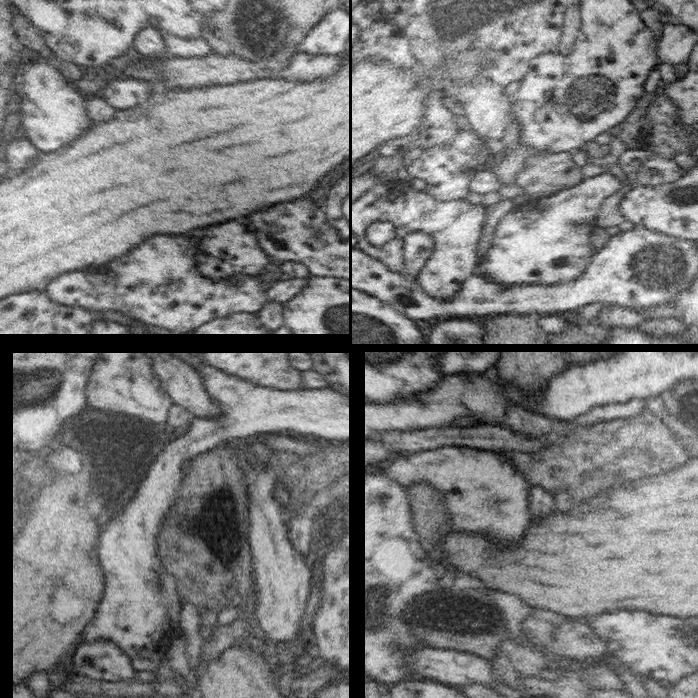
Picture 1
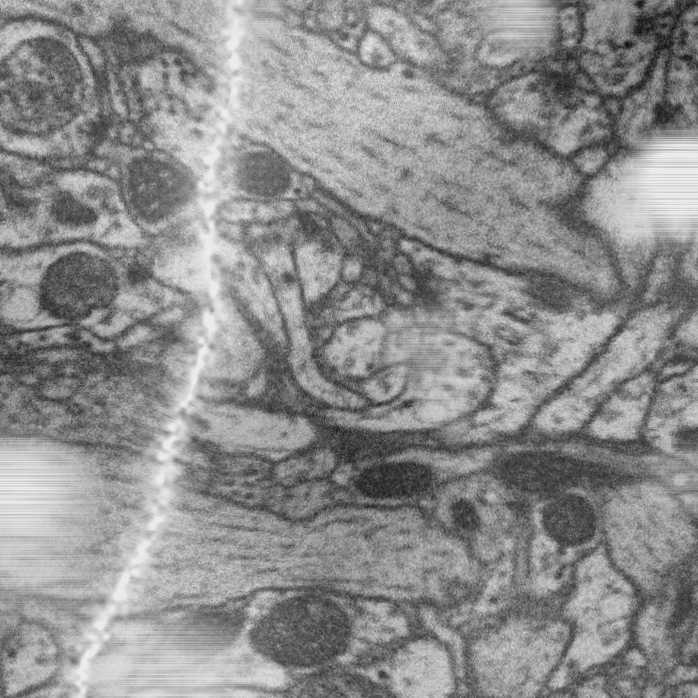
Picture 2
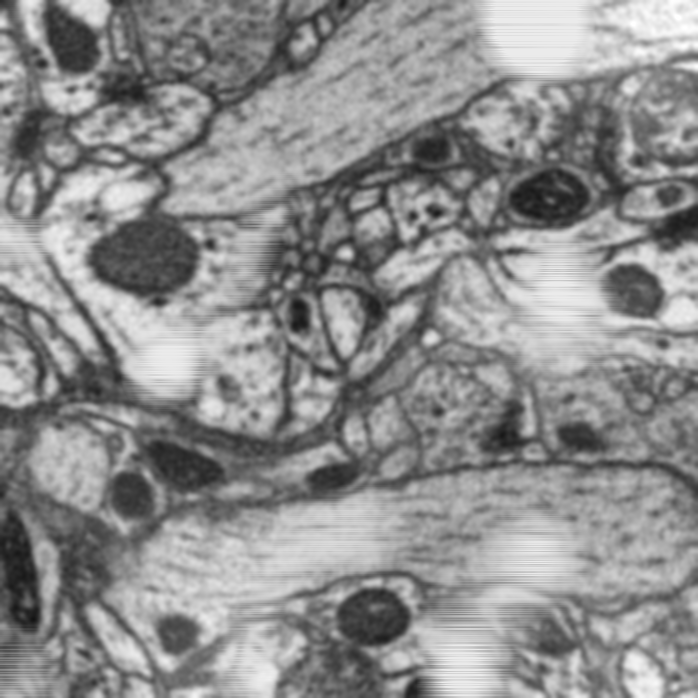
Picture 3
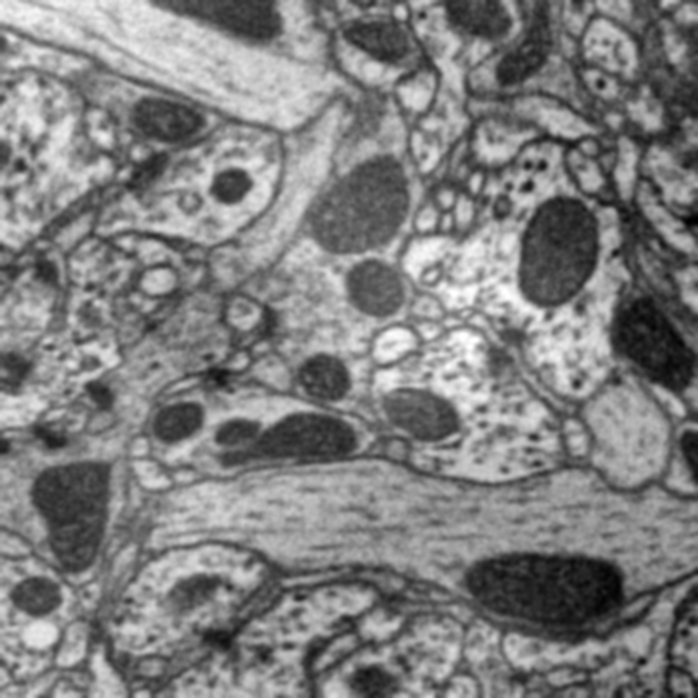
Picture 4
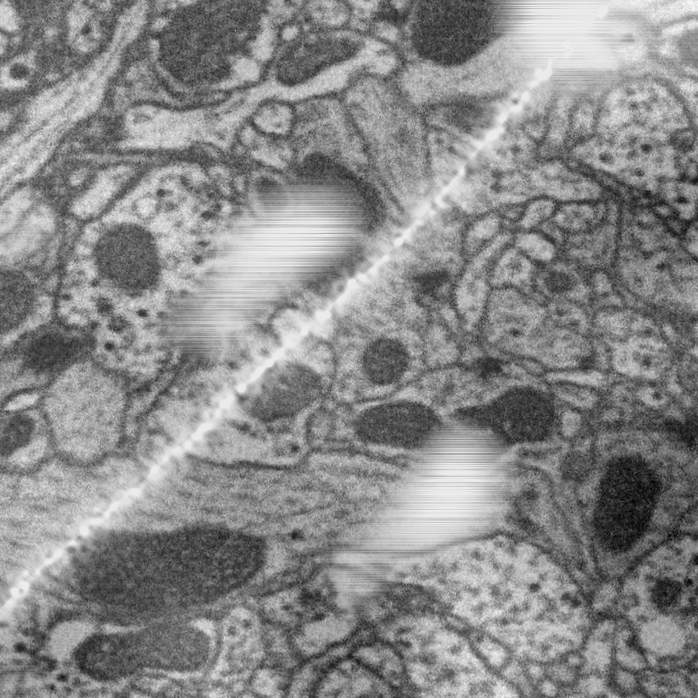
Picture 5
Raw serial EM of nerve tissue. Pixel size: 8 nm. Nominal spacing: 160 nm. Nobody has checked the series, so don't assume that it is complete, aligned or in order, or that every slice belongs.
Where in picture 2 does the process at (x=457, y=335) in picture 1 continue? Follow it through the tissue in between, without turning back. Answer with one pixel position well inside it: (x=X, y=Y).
(x=446, y=380)

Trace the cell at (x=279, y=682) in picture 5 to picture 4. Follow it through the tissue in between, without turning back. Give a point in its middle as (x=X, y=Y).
(x=462, y=688)

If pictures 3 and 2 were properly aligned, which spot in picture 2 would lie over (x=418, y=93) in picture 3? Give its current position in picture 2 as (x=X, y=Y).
(x=277, y=123)

